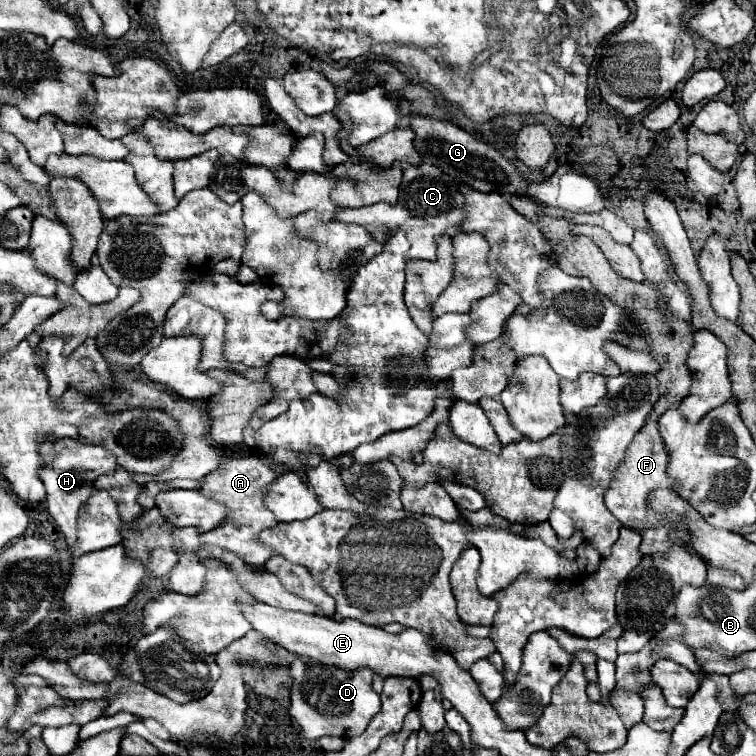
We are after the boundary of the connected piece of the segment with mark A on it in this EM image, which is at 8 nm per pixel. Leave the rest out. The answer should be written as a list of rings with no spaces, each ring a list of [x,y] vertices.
[[[223,458],[223,462],[219,462],[219,468],[205,476],[197,490],[203,490],[203,494],[211,494],[211,498],[219,498],[219,502],[223,502],[227,510],[231,510],[231,514],[227,514],[227,522],[223,522],[223,526],[199,534],[199,540],[203,544],[215,544],[219,548],[225,548],[245,562],[263,566],[273,554],[257,540],[257,534],[277,524],[273,514],[263,506],[263,488],[267,488],[277,476],[279,472],[273,470],[263,458]]]

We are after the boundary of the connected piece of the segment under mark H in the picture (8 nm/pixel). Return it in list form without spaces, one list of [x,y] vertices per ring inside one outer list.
[[[69,438],[57,440],[53,444],[43,442],[41,454],[43,454],[43,458],[51,458],[51,462],[47,462],[47,466],[43,466],[43,470],[39,470],[39,478],[43,478],[43,486],[47,492],[47,496],[45,496],[47,510],[55,518],[55,522],[59,524],[61,532],[65,534],[67,546],[73,550],[75,548],[79,508],[95,492],[93,480],[99,474],[113,474],[113,470],[117,468],[117,462],[115,462],[115,456],[111,452],[103,450],[103,446],[95,446],[95,444],[87,444],[87,442],[75,442]]]

